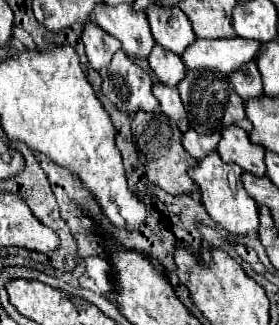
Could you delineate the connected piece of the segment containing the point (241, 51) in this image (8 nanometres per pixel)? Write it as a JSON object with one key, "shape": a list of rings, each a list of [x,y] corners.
{"shape":[[[197,38],[181,56],[187,68],[215,68],[225,74],[239,70],[249,60],[257,58],[259,42],[245,38]]]}

